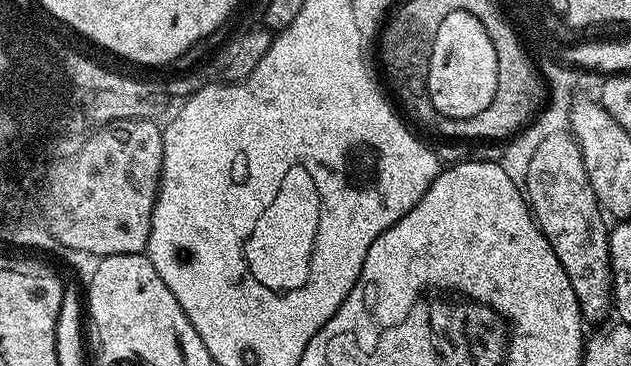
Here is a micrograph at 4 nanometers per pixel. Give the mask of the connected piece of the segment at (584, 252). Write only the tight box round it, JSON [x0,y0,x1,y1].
[522,133,614,324]

